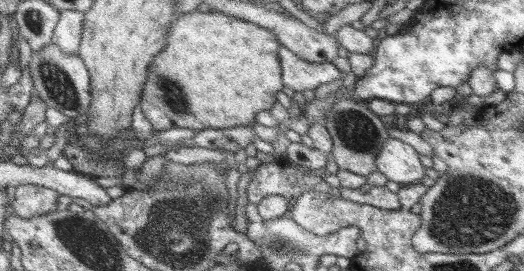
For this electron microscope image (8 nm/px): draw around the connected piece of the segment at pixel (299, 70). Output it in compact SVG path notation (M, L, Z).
M282 45L279 46L278 56L283 86L295 92L316 89L320 84L329 84L344 76L333 62L308 62Z

